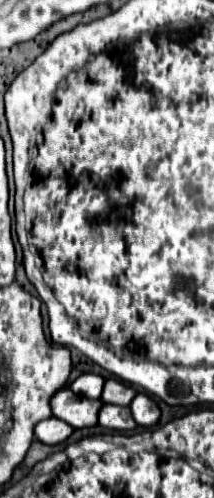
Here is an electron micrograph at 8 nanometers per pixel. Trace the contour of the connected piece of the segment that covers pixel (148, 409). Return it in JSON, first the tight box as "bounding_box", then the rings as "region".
{"bounding_box":[129,393,161,427],"region":[[[143,393],[135,395],[135,399],[131,401],[129,407],[131,407],[131,415],[133,415],[137,425],[151,427],[151,425],[155,425],[159,421],[161,411],[159,411],[157,403],[149,395],[143,395]]]}

